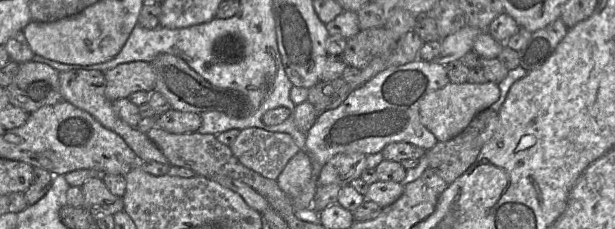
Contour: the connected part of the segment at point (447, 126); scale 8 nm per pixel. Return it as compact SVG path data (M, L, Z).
M490 81L482 84L448 83L421 99L419 103L420 121L438 141L448 141L462 132L479 112L495 103L499 96L498 84Z

